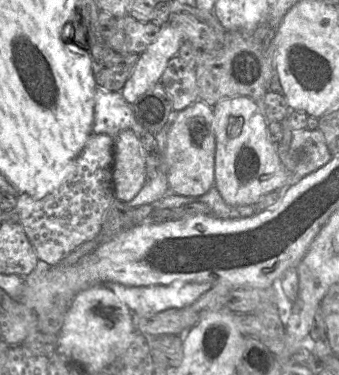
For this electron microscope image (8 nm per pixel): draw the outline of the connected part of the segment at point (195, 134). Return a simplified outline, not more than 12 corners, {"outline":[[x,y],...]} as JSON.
{"outline":[[199,99],[176,112],[164,154],[169,190],[215,181],[215,119]]}

